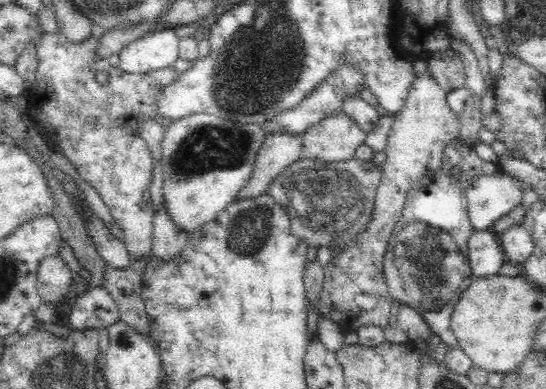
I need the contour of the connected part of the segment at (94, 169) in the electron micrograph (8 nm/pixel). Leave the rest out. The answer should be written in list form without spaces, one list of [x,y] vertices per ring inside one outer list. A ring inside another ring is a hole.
[[[61,32],[47,33],[40,36],[34,44],[37,59],[35,82],[25,90],[24,95],[26,96],[27,107],[24,113],[26,113],[26,116],[30,118],[30,122],[32,122],[32,126],[34,126],[36,132],[38,132],[38,134],[44,138],[44,142],[46,142],[46,145],[48,145],[49,149],[52,152],[63,153],[68,162],[70,162],[70,164],[74,167],[78,175],[80,175],[84,181],[88,182],[100,195],[101,200],[110,210],[112,221],[116,223],[116,226],[118,226],[122,232],[124,232],[123,243],[125,244],[126,250],[128,250],[128,254],[130,254],[130,258],[132,258],[132,260],[141,258],[150,259],[150,257],[153,255],[154,211],[152,211],[151,208],[149,208],[146,204],[146,201],[144,201],[144,192],[149,191],[151,188],[154,163],[152,161],[152,154],[149,145],[146,143],[145,139],[141,138],[141,123],[145,122],[148,118],[154,120],[156,117],[158,117],[159,111],[157,111],[157,97],[159,96],[159,93],[164,88],[167,88],[171,83],[174,83],[181,76],[181,73],[179,73],[178,70],[176,70],[176,68],[173,66],[164,67],[164,69],[158,69],[156,71],[146,73],[126,73],[119,67],[114,67],[107,60],[107,58],[99,57],[99,55],[97,55],[99,40],[94,35],[88,35],[84,41],[80,41],[80,43],[74,43]],[[98,71],[106,71],[106,73],[109,73],[109,80],[105,85],[100,84],[96,80],[96,73],[98,73]]]

